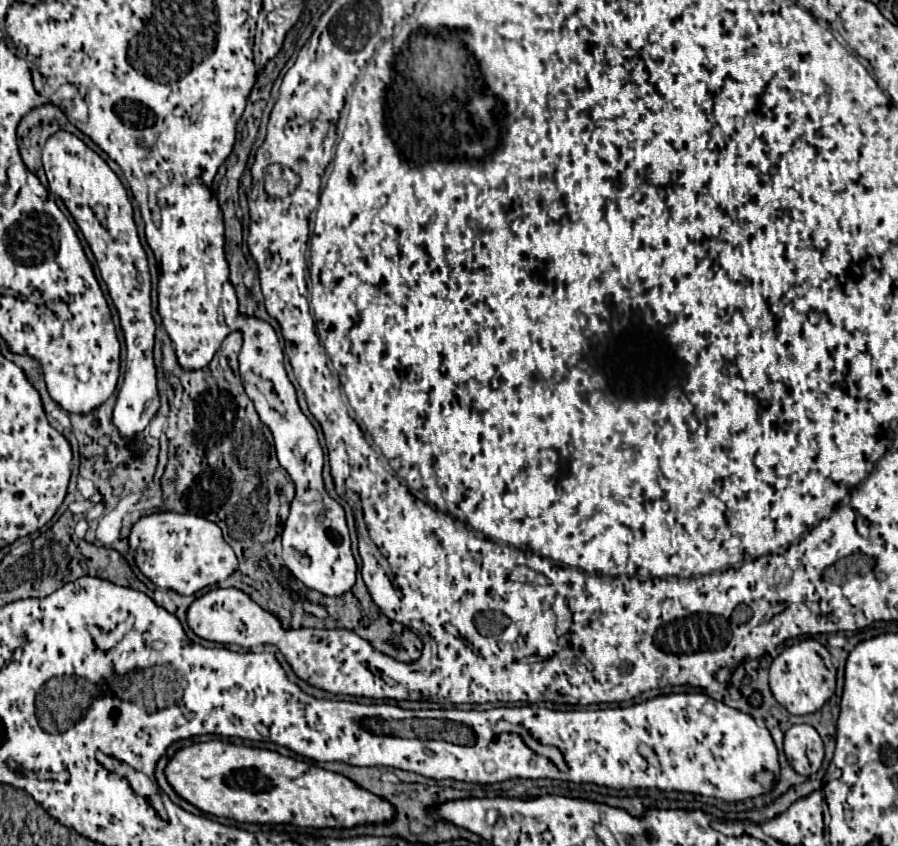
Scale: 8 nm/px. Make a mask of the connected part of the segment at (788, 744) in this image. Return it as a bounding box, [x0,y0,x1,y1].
[785,724,823,776]

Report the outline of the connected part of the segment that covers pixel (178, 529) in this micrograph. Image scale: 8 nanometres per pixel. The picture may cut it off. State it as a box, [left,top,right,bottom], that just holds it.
[129,512,237,596]

